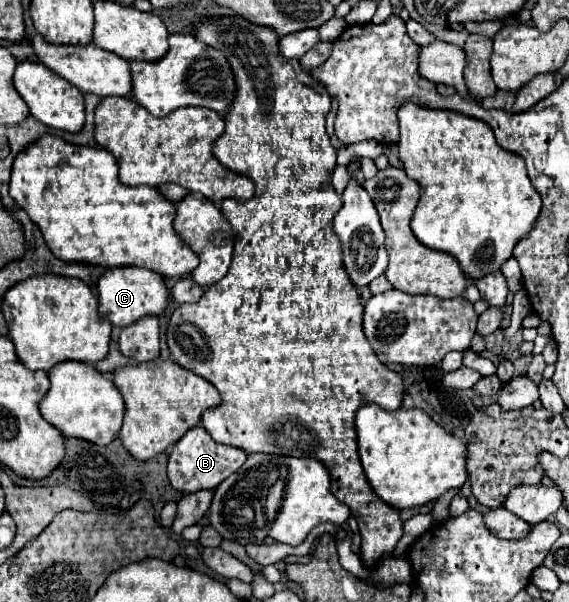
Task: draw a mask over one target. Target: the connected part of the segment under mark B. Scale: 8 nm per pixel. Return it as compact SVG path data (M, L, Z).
M191 427L175 445L169 455L169 481L175 489L183 493L195 493L199 489L213 489L223 479L233 475L247 459L247 453L231 447L231 445L219 445L215 443L209 433L203 427Z

